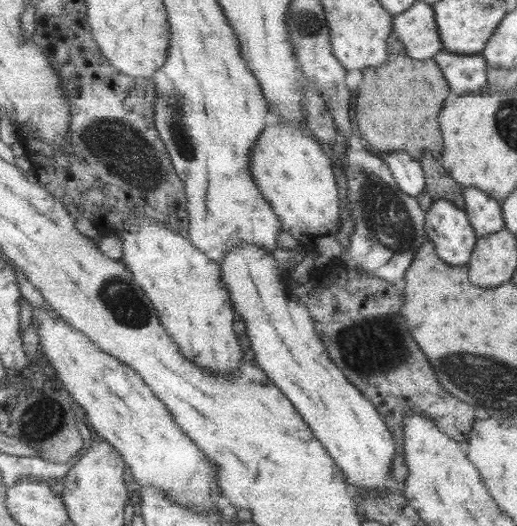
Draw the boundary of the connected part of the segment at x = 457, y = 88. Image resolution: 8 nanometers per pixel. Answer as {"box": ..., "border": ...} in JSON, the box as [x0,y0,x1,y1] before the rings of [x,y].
{"box":[434,51,489,96],"border":[[[440,51],[434,58],[450,84],[453,96],[474,95],[489,85],[489,64],[482,54],[465,55]]]}

